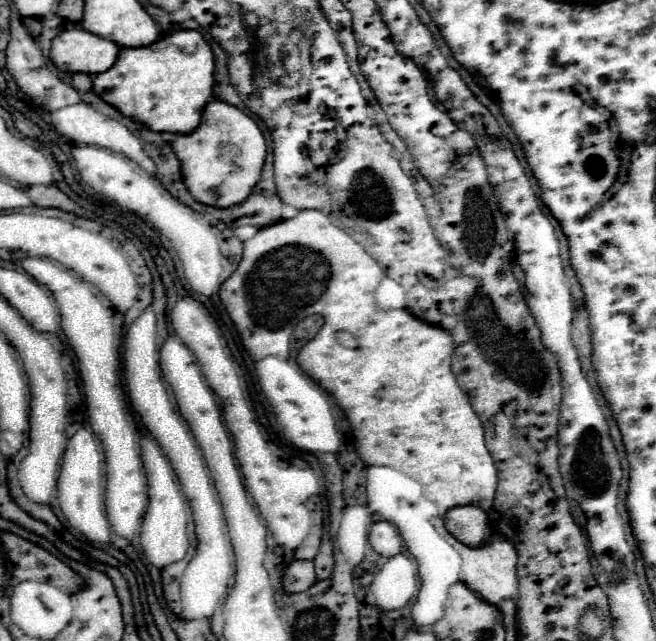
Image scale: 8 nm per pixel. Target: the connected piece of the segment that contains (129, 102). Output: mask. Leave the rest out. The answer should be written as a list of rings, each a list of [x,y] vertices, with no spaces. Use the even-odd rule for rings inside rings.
[[[176,30],[152,46],[142,46],[136,50],[122,48],[112,68],[104,74],[94,76],[94,92],[100,94],[104,102],[118,108],[124,116],[148,126],[154,132],[172,132],[172,134],[190,134],[200,124],[200,114],[212,98],[214,86],[214,56],[208,42],[198,30]]]

